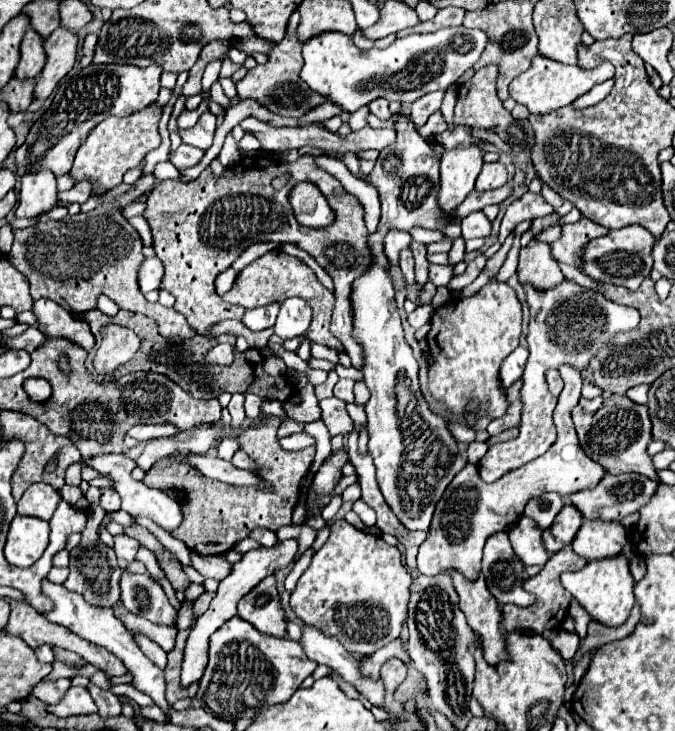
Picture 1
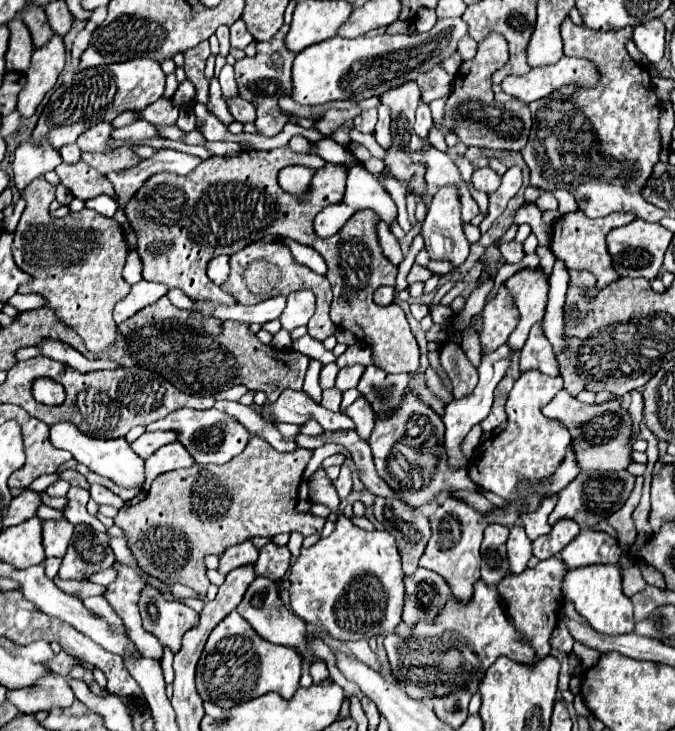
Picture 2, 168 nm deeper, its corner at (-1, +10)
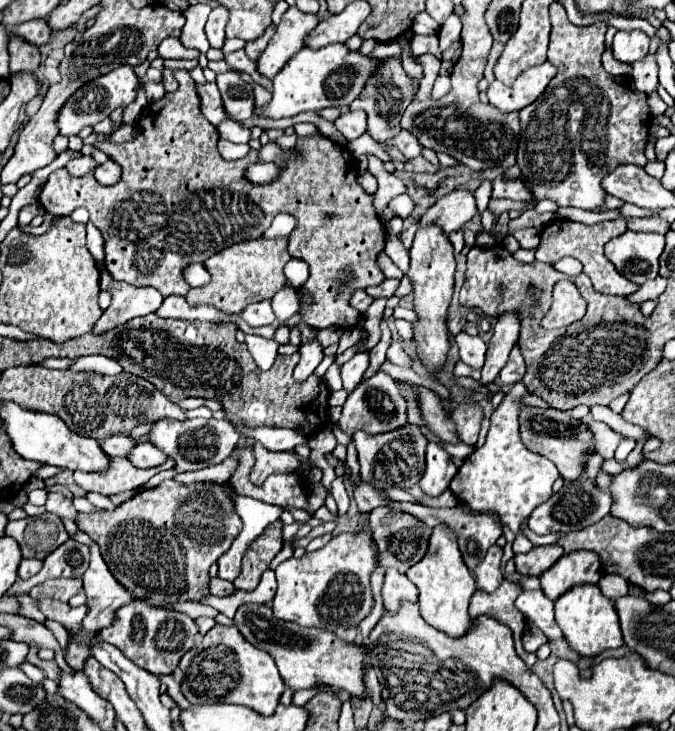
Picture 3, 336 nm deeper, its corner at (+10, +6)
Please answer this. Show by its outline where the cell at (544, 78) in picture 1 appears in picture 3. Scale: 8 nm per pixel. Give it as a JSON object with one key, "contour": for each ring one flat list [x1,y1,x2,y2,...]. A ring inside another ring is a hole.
{"contour":[[545,61,541,65,525,69,511,87,501,85,499,81,493,81,487,89,487,97,489,97,489,103,497,107,501,113,521,111,545,91,551,79,553,79,553,65]]}

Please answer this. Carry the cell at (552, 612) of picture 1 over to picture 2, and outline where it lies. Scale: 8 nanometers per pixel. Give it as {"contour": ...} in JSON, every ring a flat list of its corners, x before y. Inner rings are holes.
{"contour":[[554,555,550,559,540,561,534,569,524,569,518,575,508,575,498,587,498,593,506,601,506,609,508,609,508,615,512,617,516,631,532,643,538,657,548,655,552,649,550,635,558,623,558,613,564,601,560,587,566,573,568,573,568,565,562,561,562,557]]}

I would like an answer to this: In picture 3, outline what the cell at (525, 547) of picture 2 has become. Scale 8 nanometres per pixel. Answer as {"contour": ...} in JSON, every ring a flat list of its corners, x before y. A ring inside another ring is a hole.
{"contour":[[493,545,485,559,473,569,473,577,477,581,477,589,485,591,485,593,493,593,497,589,497,585,501,585,503,577,501,577,501,555,503,551]]}

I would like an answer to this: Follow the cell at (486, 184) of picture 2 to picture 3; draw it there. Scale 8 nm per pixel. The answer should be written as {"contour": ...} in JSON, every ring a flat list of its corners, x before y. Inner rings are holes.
{"contour":[[455,189,427,209,427,213,421,217,421,227,439,225,441,231,449,235,451,231,461,229,475,213,477,207,473,193,465,189]]}

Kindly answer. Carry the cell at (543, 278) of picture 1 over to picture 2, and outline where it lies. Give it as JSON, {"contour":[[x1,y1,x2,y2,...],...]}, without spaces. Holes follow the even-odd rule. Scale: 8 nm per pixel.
{"contour":[[526,267,514,273,504,285,514,295,518,311,520,311,520,323,508,337,510,349,516,351,524,347,532,325,542,321,550,285,548,285,548,275,544,273,542,267,534,267,534,269]]}

